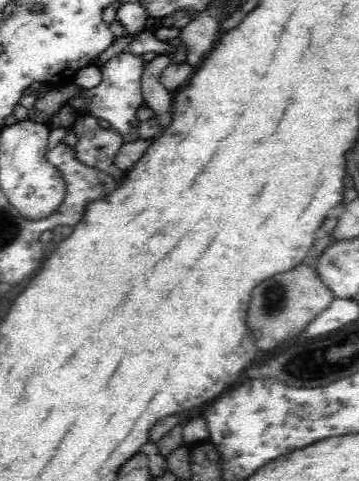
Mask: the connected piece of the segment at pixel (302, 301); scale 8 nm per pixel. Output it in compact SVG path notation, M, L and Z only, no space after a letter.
M298 264L287 272L265 279L253 290L247 312L247 330L250 336L254 336L259 351L275 348L279 342L301 334L307 324L331 304L334 297L311 267Z

